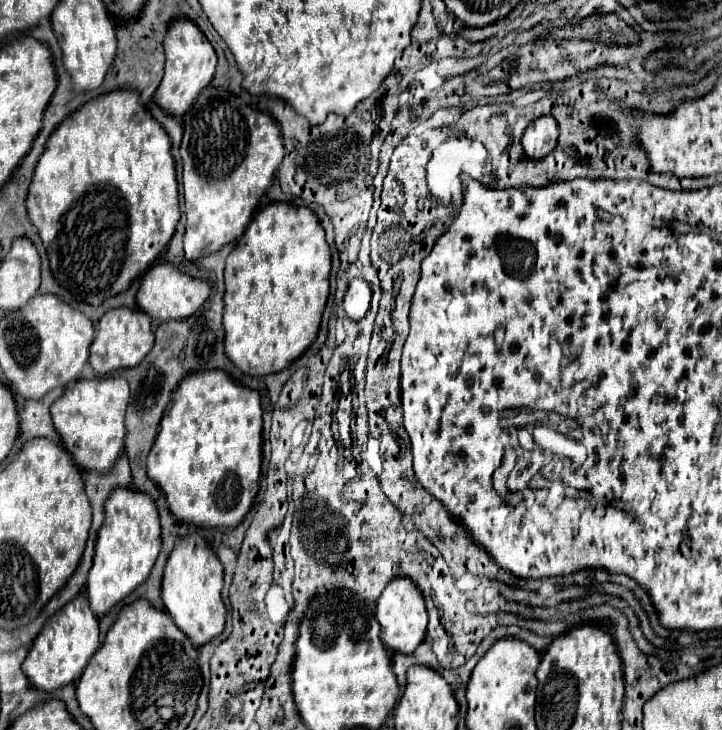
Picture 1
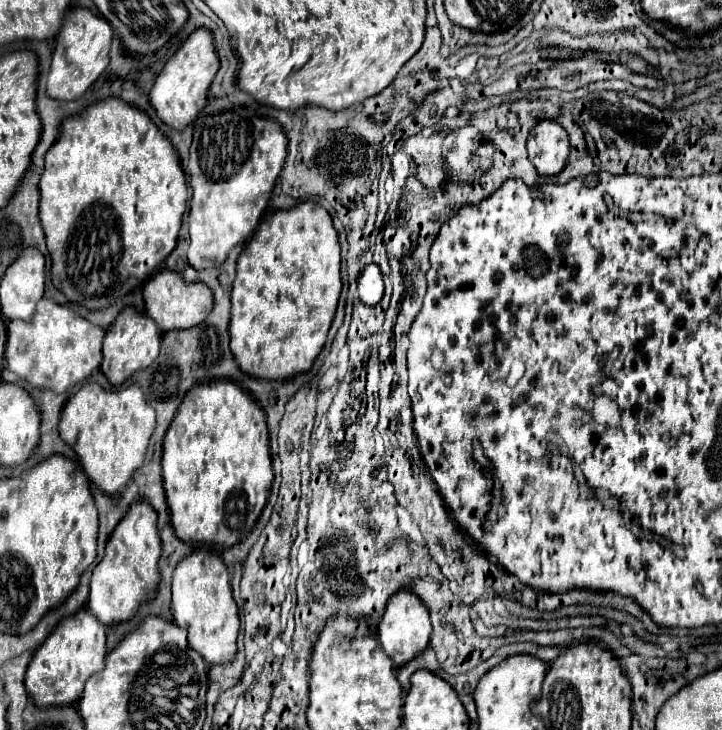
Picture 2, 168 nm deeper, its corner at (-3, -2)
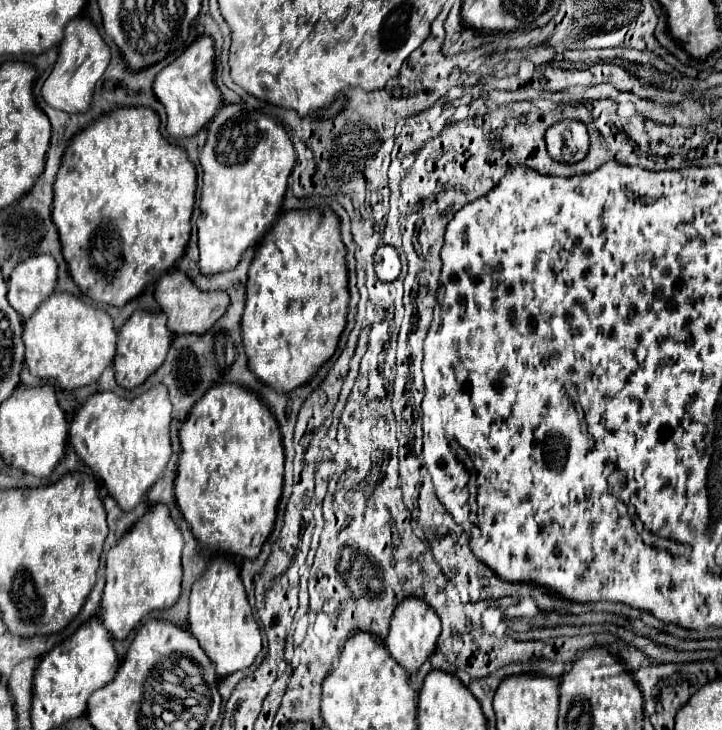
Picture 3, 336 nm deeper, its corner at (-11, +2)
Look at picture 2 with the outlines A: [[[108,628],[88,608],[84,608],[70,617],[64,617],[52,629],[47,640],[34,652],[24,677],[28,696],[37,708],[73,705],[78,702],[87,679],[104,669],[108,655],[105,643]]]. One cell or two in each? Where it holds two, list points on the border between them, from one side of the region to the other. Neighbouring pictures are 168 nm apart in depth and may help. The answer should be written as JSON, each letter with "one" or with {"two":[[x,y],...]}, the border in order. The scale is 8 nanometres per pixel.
{"A":"one"}

